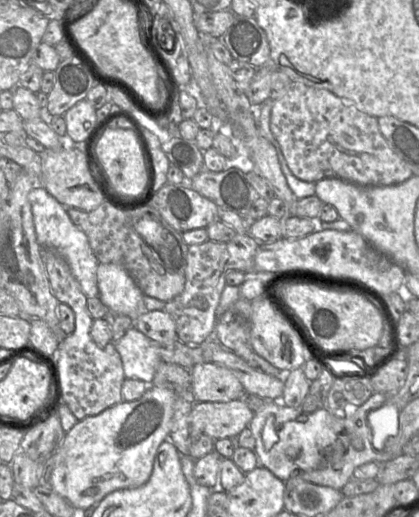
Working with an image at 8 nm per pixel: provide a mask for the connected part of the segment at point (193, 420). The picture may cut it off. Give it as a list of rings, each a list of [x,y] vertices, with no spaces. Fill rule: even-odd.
[[[239,399],[228,402],[196,402],[190,413],[191,432],[204,433],[214,440],[237,438],[254,416]]]

